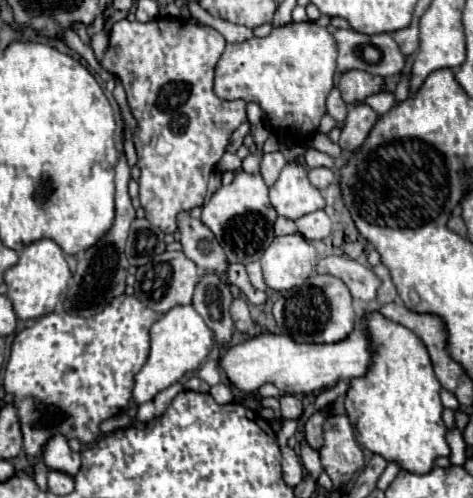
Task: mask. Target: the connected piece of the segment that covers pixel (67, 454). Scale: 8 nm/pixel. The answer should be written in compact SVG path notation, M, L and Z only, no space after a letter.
M54 436L54 440L50 440L50 444L46 444L44 464L50 470L64 472L68 476L76 476L80 470L80 454L76 454L68 448L68 440L62 440L62 436Z

